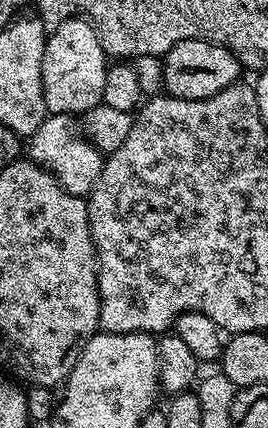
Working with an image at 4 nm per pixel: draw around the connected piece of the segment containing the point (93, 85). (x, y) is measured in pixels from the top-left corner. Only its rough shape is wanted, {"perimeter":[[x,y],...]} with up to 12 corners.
{"perimeter":[[85,17],[45,36],[44,105],[85,116],[102,103],[108,56]]}

